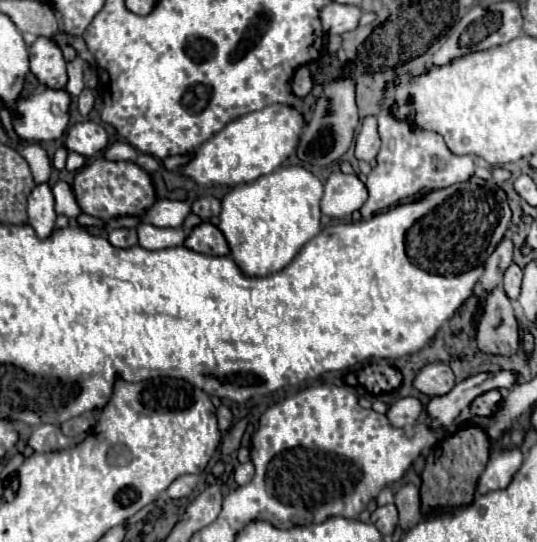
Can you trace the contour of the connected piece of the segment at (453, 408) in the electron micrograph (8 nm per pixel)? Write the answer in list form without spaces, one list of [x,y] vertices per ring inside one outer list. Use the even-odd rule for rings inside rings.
[[[497,371],[497,373],[477,373],[457,383],[447,395],[433,397],[427,411],[433,427],[445,427],[450,433],[457,427],[457,419],[463,411],[469,409],[471,401],[491,389],[511,389],[517,385],[515,371]]]

